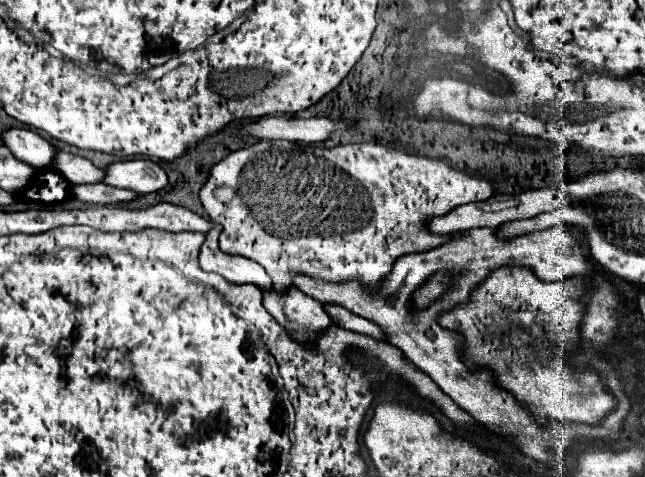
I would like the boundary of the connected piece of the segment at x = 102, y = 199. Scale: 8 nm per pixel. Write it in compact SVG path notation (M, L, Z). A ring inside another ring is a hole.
M96 183L96 185L72 185L70 189L72 197L80 201L88 201L94 205L110 205L110 203L130 203L138 195L128 191L128 189L116 189L106 183Z

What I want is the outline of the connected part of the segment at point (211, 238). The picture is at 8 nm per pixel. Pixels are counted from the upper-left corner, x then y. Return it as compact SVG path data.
M214 225L212 231L208 231L206 241L200 249L200 267L204 271L212 271L222 275L226 281L234 285L256 285L262 291L272 291L272 281L260 269L258 263L246 259L246 257L236 257L236 255L226 255L218 249L218 237L220 237L220 225Z

